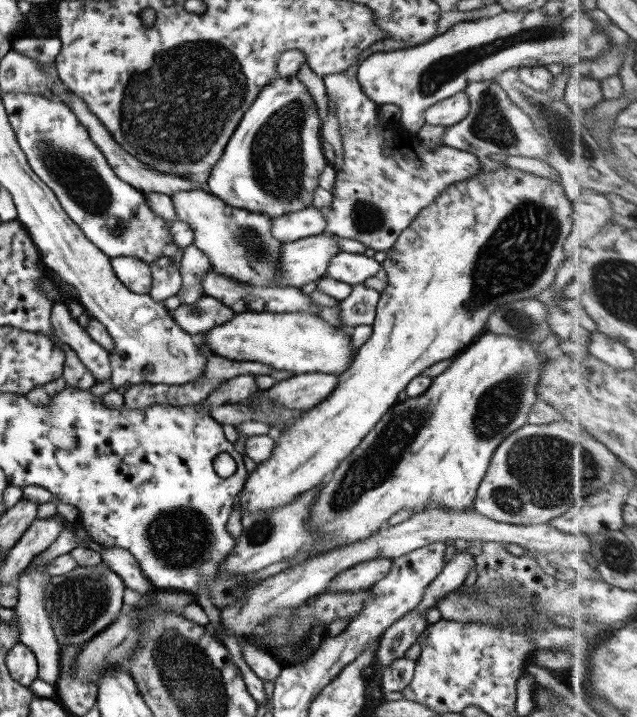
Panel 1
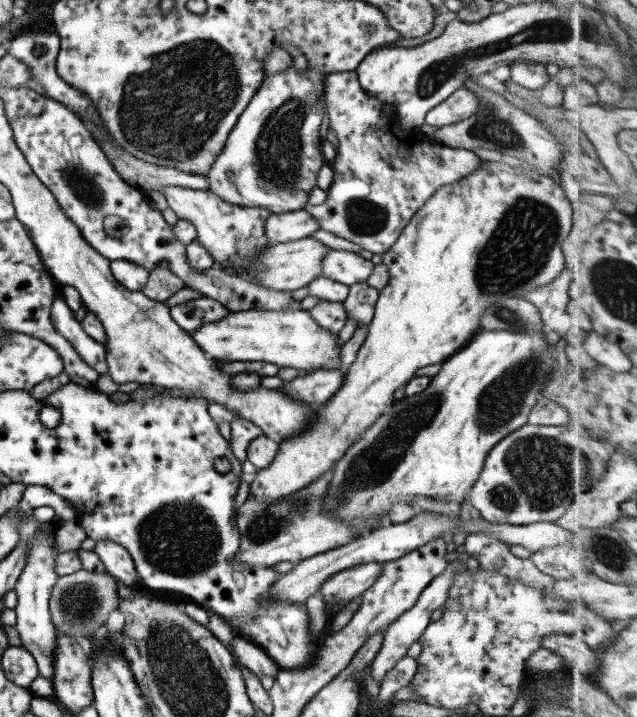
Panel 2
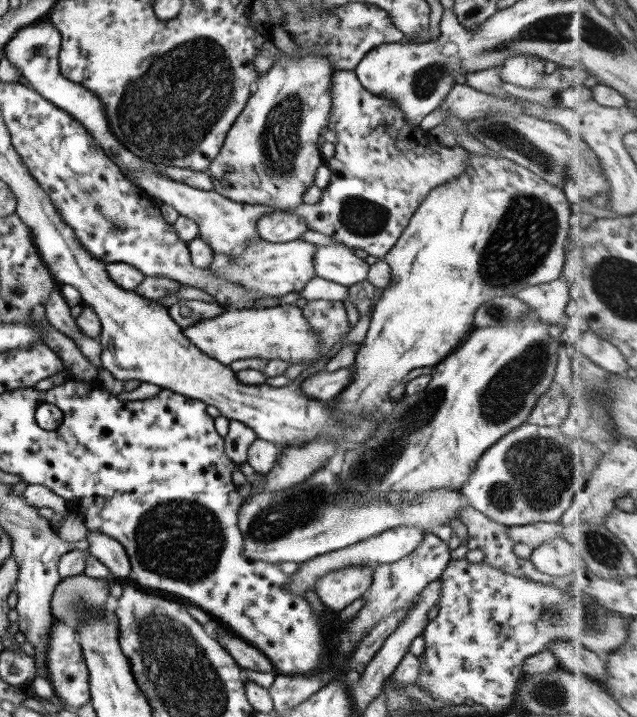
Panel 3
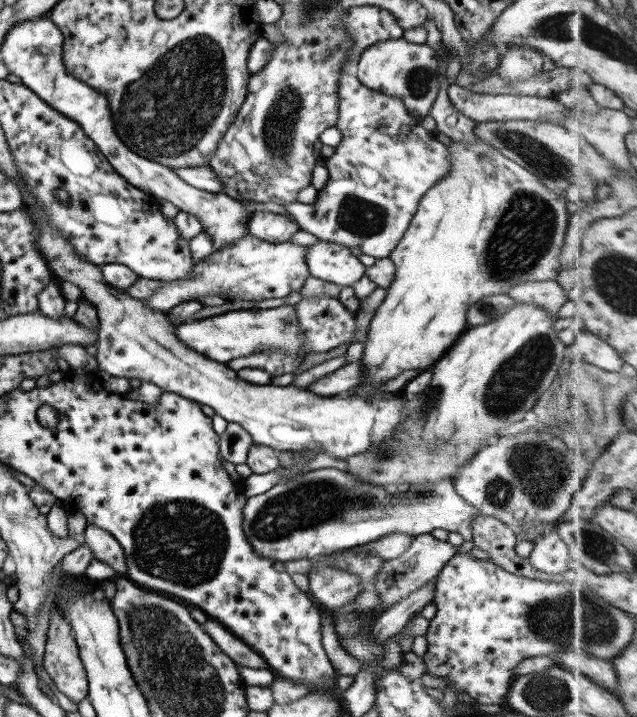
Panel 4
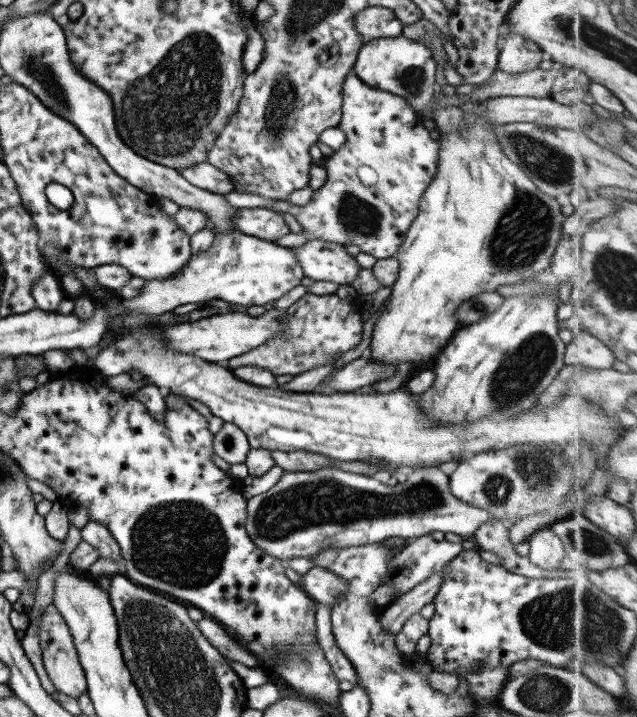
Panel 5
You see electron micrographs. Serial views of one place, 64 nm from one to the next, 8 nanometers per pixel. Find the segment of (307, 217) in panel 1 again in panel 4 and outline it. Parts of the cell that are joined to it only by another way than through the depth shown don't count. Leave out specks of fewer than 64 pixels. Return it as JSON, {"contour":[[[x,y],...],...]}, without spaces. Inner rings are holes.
{"contour":[[[261,210],[251,214],[248,228],[250,229],[250,235],[263,241],[270,241],[271,243],[286,242],[298,230],[301,230],[294,217],[289,218],[288,214],[270,211],[262,212]]]}

